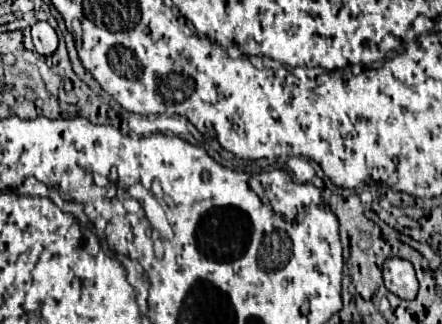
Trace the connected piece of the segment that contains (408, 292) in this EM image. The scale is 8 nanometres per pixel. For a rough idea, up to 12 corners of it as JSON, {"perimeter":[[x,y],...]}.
{"perimeter":[[403,258],[383,262],[389,292],[413,300],[419,290],[413,264]]}

